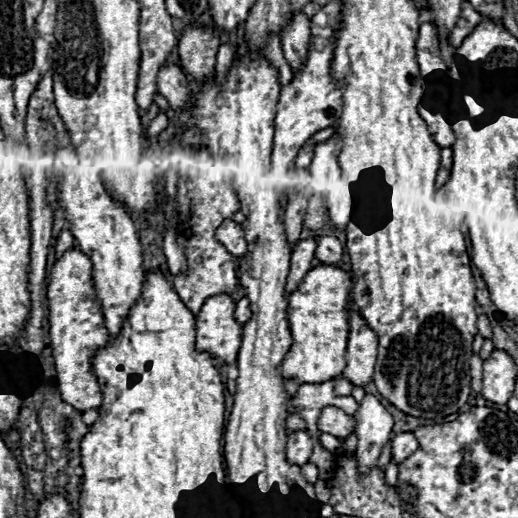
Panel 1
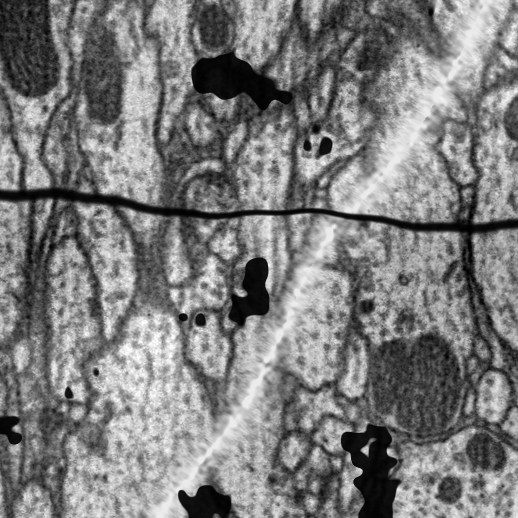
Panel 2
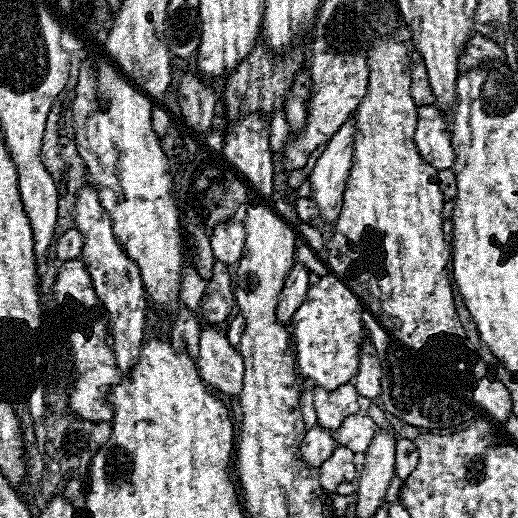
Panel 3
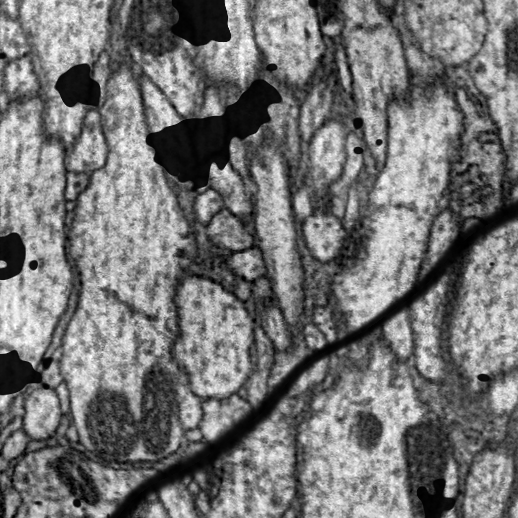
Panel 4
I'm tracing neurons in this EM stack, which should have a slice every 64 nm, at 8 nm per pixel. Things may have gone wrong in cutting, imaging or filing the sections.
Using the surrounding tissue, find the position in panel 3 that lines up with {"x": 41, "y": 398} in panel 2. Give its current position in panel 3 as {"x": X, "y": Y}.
{"x": 60, "y": 425}

